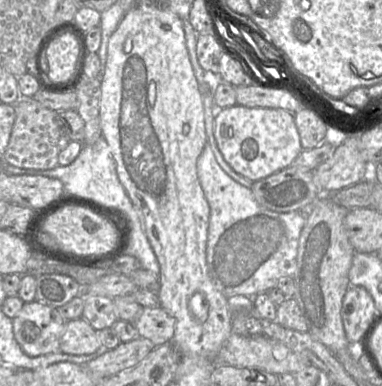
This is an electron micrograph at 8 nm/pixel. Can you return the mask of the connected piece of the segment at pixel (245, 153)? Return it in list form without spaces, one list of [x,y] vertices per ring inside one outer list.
[[[241,105],[217,109],[214,136],[226,162],[251,181],[264,179],[291,166],[303,150],[294,114],[284,109]]]

